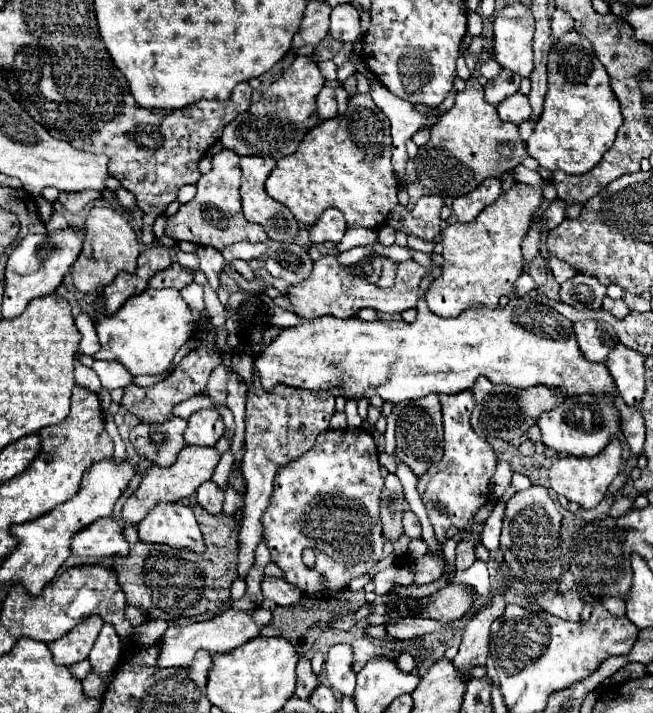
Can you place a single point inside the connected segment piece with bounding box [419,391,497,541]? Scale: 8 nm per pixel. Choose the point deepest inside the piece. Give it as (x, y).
(460, 480)

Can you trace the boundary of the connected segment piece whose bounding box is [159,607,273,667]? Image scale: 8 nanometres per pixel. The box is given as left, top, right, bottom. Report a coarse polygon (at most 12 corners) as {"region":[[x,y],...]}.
{"region":[[267,609],[169,627],[159,667],[187,667],[199,649],[227,653],[271,623]]}

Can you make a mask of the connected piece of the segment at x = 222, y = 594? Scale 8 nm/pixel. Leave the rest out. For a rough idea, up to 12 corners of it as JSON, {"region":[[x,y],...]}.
{"region":[[193,507],[207,551],[135,543],[113,559],[149,619],[227,605],[237,579],[229,515]]}

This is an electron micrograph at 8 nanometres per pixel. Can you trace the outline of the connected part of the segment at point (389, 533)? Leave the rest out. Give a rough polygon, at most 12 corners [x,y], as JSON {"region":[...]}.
{"region":[[389,473],[381,491],[383,535],[395,543],[403,535],[405,495]]}

